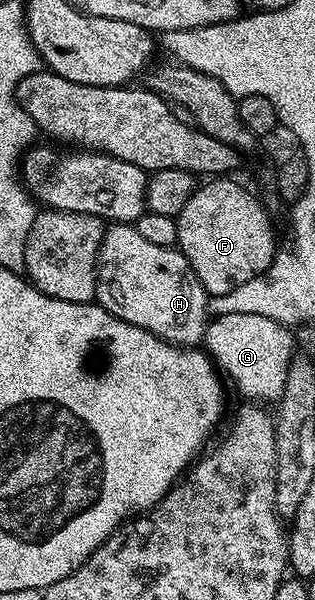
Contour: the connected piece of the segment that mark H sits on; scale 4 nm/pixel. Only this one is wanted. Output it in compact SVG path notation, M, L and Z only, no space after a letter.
M115 222L105 227L98 253L97 271L97 305L112 312L112 316L128 324L136 324L136 328L144 328L173 346L194 348L203 341L208 323L208 295L181 250L173 246L159 248L144 240L144 236L140 236L132 224Z

